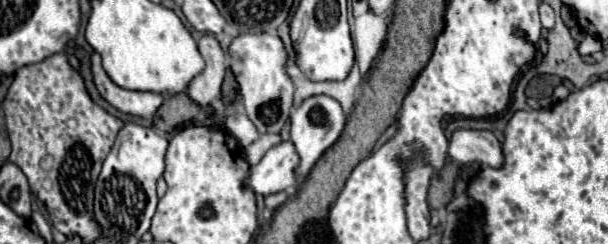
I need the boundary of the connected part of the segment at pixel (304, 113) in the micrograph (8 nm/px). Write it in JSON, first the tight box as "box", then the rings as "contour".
{"box":[290,96,346,178],"contour":[[[310,96],[308,100],[304,100],[290,116],[292,128],[290,128],[290,140],[294,144],[294,148],[298,150],[300,156],[300,164],[294,170],[298,178],[306,178],[310,174],[310,170],[314,168],[314,164],[322,158],[322,154],[334,146],[344,130],[346,124],[346,116],[342,112],[342,106],[330,98],[330,96]]]}

